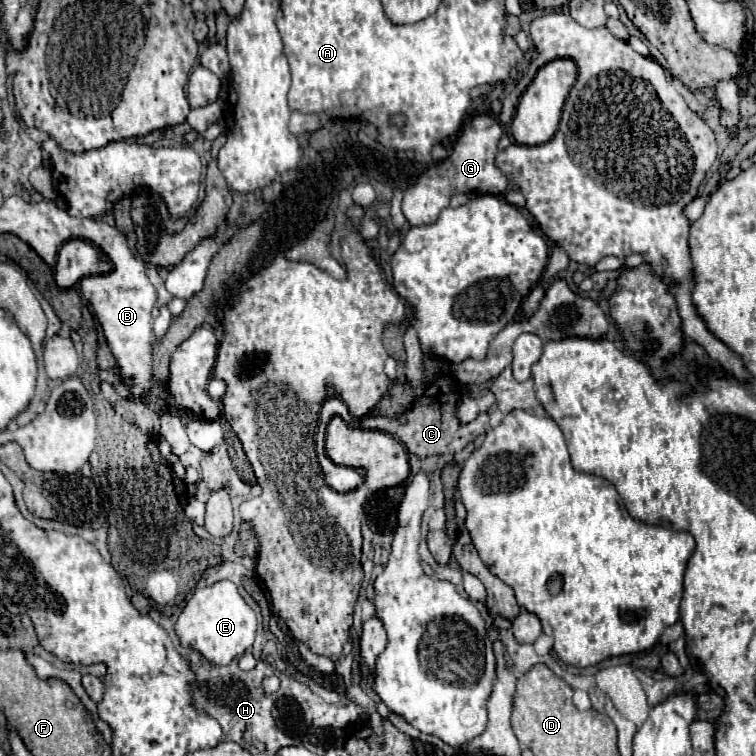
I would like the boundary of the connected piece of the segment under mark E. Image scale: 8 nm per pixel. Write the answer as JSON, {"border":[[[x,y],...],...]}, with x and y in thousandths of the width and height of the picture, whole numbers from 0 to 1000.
{"border":[[[290,769],[284,774],[258,779],[231,824],[231,837],[239,853],[258,858],[276,877],[287,880],[303,880],[311,869],[321,866],[337,848],[337,832],[337,808],[321,795],[308,769]]]}

